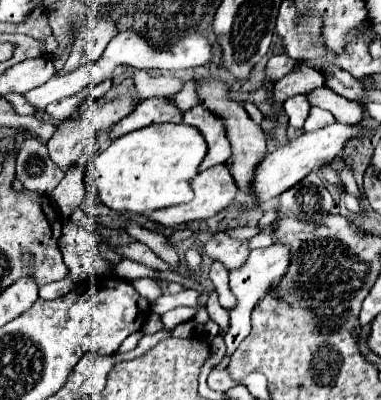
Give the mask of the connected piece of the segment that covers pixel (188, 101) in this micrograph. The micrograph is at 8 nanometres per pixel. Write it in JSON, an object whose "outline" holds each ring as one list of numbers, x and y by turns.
{"outline":[[193,80,187,81,182,90,175,96,170,97,170,100,183,113,185,113,188,109,196,106,199,104,199,96,196,91,196,83]]}

